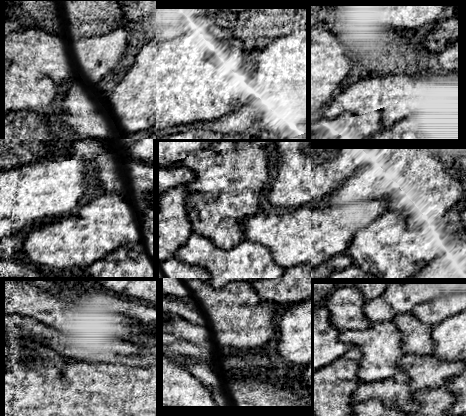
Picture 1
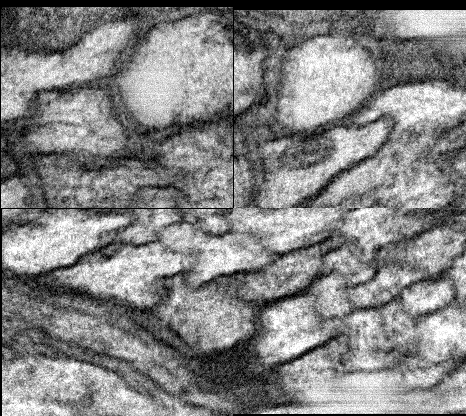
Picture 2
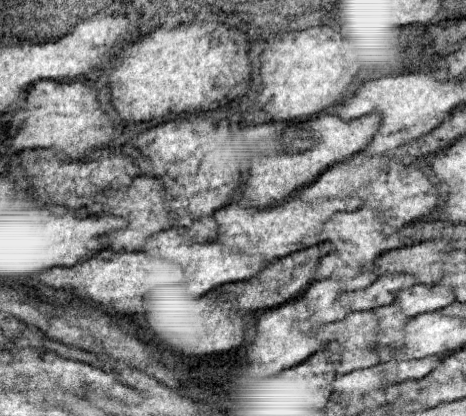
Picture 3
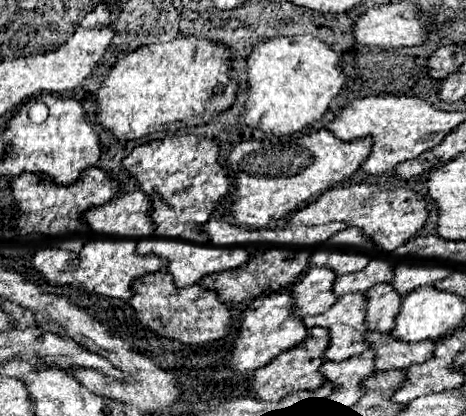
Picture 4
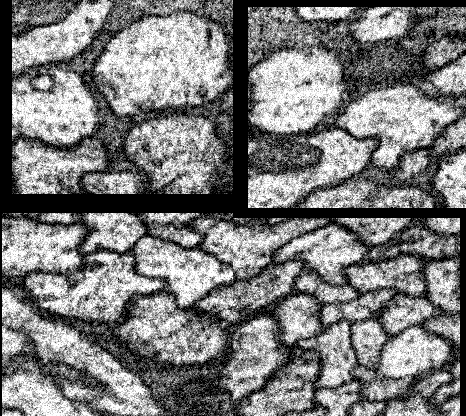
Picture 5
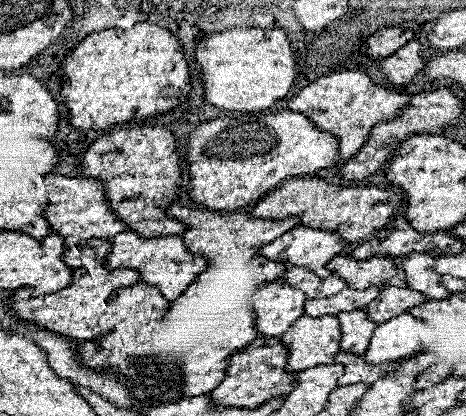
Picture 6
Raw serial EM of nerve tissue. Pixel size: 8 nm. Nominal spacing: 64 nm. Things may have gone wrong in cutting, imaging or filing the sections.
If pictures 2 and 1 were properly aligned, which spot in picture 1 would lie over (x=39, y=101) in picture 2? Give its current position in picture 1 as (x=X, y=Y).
(x=56, y=88)

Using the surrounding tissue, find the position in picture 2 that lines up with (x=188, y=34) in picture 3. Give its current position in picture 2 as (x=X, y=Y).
(x=181, y=32)

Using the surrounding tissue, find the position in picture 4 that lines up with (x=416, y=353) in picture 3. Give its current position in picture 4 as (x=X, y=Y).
(x=417, y=333)

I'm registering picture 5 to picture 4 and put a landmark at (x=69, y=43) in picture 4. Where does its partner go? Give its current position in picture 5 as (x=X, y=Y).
(x=77, y=14)

